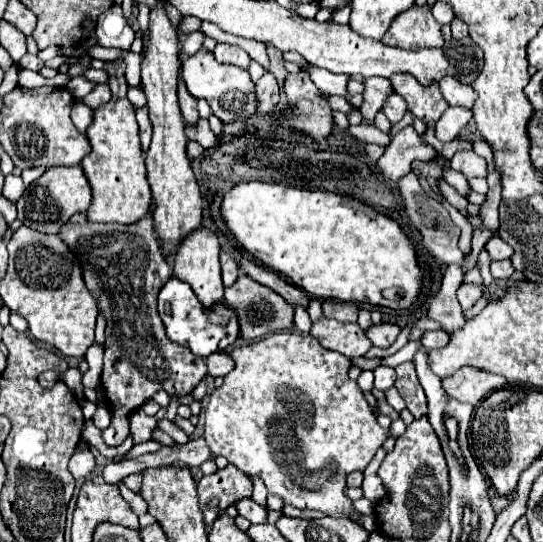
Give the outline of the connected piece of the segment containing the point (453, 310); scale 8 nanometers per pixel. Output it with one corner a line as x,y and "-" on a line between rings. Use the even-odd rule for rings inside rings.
447,265
441,291
433,297
429,313
427,313
431,319
439,321
443,325
443,331
447,331
447,333
453,333
465,325
463,309
455,297
461,281
463,281
461,269
457,265

